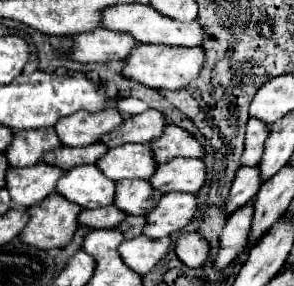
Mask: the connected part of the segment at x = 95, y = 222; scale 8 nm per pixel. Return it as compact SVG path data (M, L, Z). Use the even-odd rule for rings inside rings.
M113 204L95 210L81 210L79 214L79 222L89 228L117 228L123 218L127 218L127 214Z

